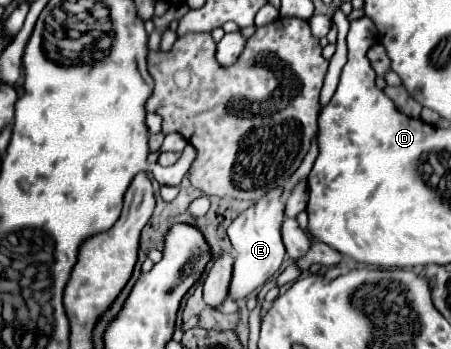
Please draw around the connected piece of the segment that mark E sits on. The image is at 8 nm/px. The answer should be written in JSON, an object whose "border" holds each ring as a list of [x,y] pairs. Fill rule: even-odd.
{"border":[[[272,190],[264,198],[260,198],[252,208],[244,210],[230,224],[228,236],[236,250],[236,260],[232,268],[232,280],[230,280],[230,294],[228,294],[232,300],[236,302],[244,300],[258,286],[264,286],[280,268],[282,260],[286,258],[286,250],[280,238],[282,220],[284,220],[284,198],[280,190]]]}

